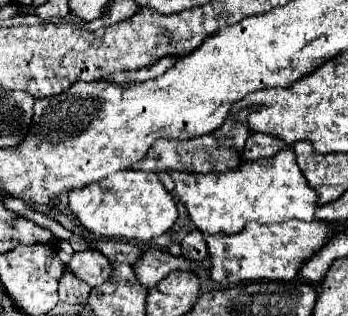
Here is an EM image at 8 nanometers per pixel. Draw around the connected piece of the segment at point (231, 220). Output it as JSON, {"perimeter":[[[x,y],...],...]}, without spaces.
{"perimeter":[[[292,150],[276,152],[272,158],[256,162],[240,162],[236,170],[228,172],[170,172],[176,188],[176,196],[182,198],[184,206],[196,228],[208,236],[216,234],[236,234],[248,222],[274,224],[292,218],[312,222],[316,212],[316,192],[308,186],[304,174],[296,164],[296,154]]]}

